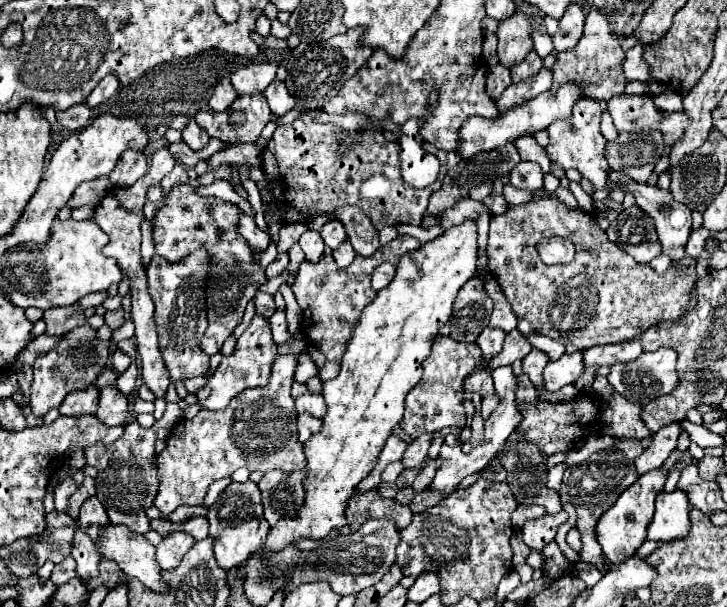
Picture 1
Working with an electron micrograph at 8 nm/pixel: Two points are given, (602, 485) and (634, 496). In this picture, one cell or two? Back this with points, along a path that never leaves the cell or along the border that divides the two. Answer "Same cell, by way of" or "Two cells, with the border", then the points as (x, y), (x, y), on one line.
Two cells, with the border (607, 561), (596, 536), (596, 526), (600, 518), (616, 503), (620, 494), (623, 494), (638, 480), (638, 476)

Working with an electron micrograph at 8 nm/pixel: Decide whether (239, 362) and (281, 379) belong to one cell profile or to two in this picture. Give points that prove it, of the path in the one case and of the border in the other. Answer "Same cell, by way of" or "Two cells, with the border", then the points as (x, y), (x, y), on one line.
Two cells, with the border (212, 410), (223, 410), (232, 401), (232, 398), (235, 398), (248, 388), (263, 388), (267, 386), (270, 376), (272, 376), (273, 363), (279, 356)

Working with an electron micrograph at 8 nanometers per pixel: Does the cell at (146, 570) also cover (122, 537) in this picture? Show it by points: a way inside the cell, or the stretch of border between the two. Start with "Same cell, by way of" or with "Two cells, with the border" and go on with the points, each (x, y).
Same cell, by way of (144, 564)

